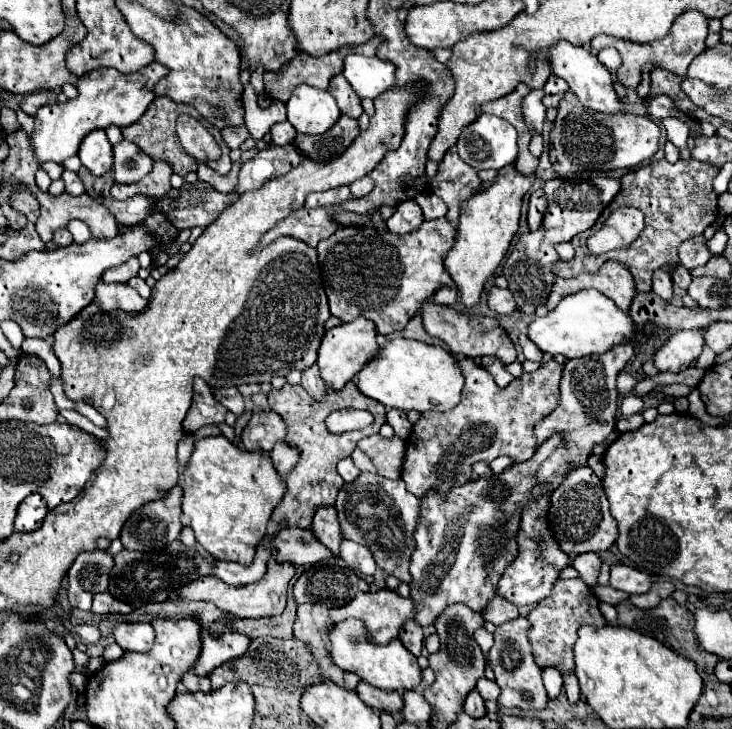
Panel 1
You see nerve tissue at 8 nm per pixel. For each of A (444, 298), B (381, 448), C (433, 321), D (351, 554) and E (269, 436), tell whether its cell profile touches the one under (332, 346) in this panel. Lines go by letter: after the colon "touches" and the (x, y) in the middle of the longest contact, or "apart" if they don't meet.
A: apart
B: apart
C: apart
D: apart
E: apart

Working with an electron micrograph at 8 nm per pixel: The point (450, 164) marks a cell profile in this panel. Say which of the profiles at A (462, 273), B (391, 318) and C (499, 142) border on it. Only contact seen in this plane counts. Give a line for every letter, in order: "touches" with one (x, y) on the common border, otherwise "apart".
A: touches (463, 203)
B: touches (449, 223)
C: touches (463, 160)

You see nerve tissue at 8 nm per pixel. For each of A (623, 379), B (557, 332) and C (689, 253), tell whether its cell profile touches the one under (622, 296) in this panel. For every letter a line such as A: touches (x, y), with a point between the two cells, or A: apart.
A: apart
B: touches (595, 290)
C: apart

